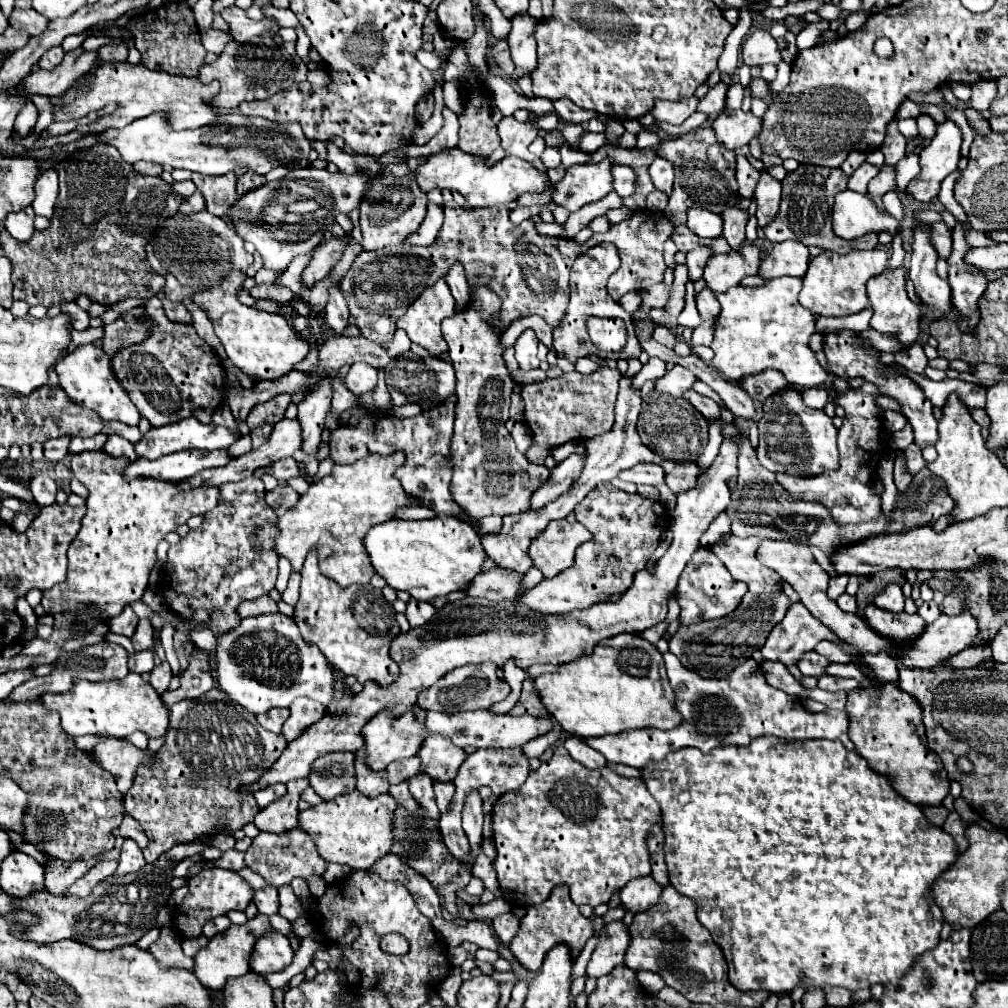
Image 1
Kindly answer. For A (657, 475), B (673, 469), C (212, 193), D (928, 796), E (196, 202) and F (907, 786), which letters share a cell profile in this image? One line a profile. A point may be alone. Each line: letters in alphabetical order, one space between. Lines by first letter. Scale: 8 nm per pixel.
A
B
C
D F
E

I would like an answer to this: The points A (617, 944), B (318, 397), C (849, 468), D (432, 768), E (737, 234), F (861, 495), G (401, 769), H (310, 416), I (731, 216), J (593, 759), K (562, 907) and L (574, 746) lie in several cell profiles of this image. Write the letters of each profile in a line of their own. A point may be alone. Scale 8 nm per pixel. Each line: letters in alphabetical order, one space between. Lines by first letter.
A
B H
C F
D
E I
G
J L
K

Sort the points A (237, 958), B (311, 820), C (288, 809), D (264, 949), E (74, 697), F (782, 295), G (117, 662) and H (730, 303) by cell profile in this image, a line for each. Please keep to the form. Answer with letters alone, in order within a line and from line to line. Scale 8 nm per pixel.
A
B
C
D
E
F H
G

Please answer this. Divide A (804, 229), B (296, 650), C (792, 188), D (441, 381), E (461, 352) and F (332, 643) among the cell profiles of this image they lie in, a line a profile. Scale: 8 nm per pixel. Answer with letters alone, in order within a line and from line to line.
A C
B
D
E
F

